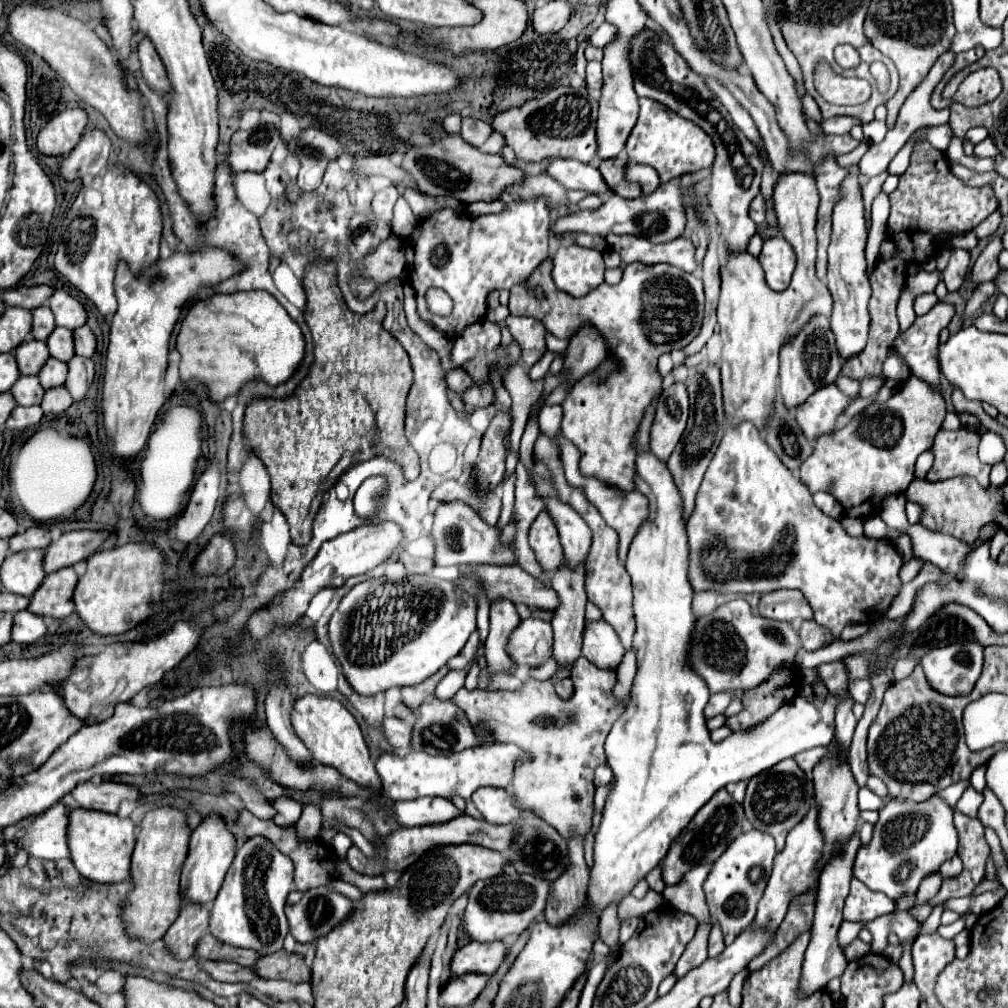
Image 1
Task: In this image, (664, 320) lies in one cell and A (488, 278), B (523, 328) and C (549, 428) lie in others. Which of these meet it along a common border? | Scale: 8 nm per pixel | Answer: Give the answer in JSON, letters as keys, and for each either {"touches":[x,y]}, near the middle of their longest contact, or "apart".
{"A":{"touches":[531,273]},"B":{"touches":[532,317]},"C":{"touches":[561,420]}}

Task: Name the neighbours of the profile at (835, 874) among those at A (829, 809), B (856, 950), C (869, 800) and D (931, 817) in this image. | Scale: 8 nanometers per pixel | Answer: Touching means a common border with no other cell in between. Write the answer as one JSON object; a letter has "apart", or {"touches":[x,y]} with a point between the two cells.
{"A":{"touches":[847,842]},"B":{"touches":[843,955]},"C":"apart","D":{"touches":[854,861]}}

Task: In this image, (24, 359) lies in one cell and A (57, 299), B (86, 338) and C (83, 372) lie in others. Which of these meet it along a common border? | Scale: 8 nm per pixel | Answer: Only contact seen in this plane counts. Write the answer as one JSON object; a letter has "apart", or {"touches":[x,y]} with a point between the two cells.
{"A":"apart","B":"apart","C":"apart"}

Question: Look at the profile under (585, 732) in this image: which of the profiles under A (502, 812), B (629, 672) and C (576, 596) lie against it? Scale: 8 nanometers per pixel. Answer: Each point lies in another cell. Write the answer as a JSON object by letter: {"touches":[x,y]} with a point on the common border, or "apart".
{"A":{"touches":[512,794]},"B":{"touches":[615,686]},"C":{"touches":[575,662]}}

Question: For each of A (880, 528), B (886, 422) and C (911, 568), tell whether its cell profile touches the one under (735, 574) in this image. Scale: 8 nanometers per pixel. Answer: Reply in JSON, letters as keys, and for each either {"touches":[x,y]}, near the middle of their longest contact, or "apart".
{"A":{"touches":[872,537]},"B":{"touches":[804,482]},"C":{"touches":[899,576]}}

